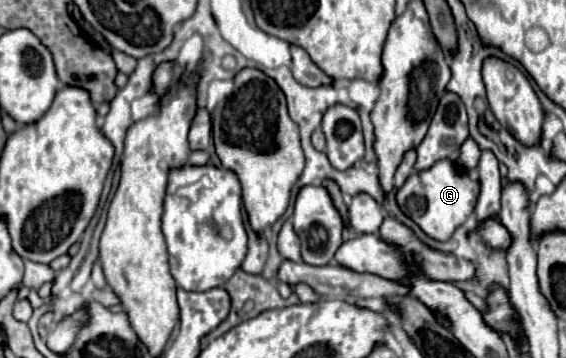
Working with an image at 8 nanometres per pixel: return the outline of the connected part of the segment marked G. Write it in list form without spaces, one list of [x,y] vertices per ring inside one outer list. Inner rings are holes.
[[[442,159],[424,171],[414,171],[398,189],[396,201],[400,209],[432,239],[446,241],[474,211],[480,195],[480,181],[472,179],[468,171],[460,169],[456,161]]]

